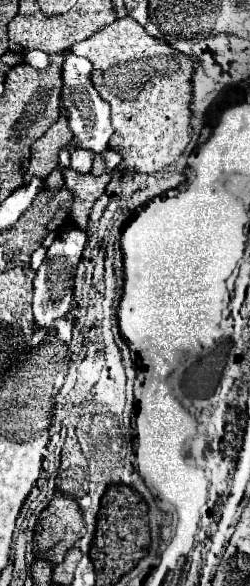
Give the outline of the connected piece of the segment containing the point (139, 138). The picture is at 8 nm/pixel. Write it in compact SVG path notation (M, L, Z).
M132 17L116 19L70 51L90 59L94 65L92 83L100 97L112 107L114 135L110 137L108 149L122 157L118 169L156 173L174 163L190 143L194 59L150 37Z

